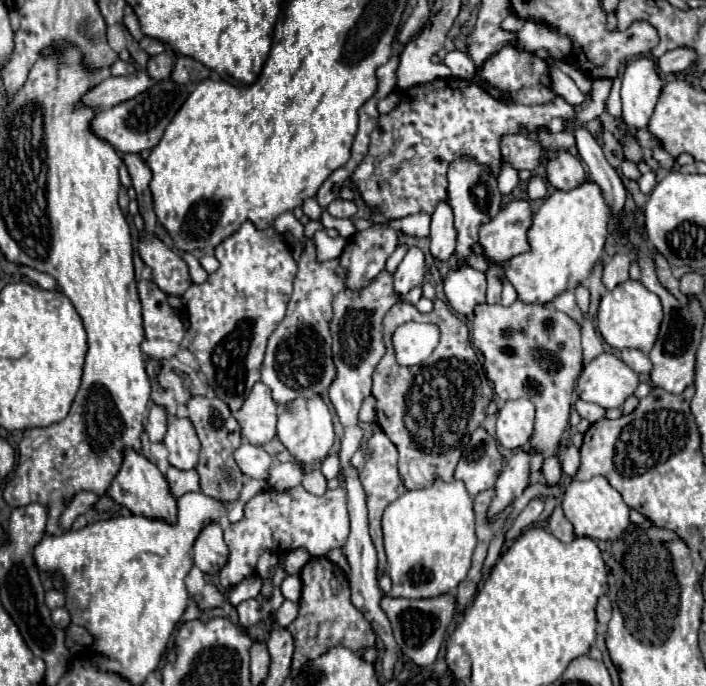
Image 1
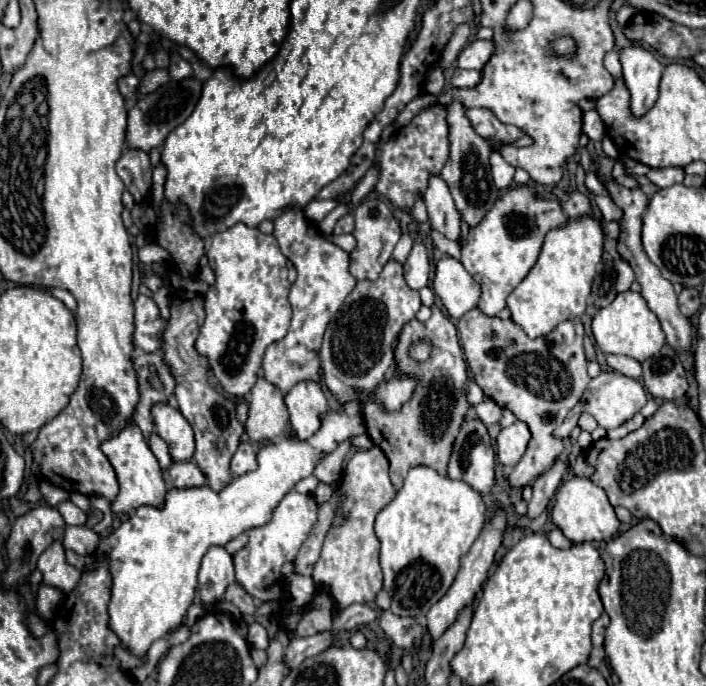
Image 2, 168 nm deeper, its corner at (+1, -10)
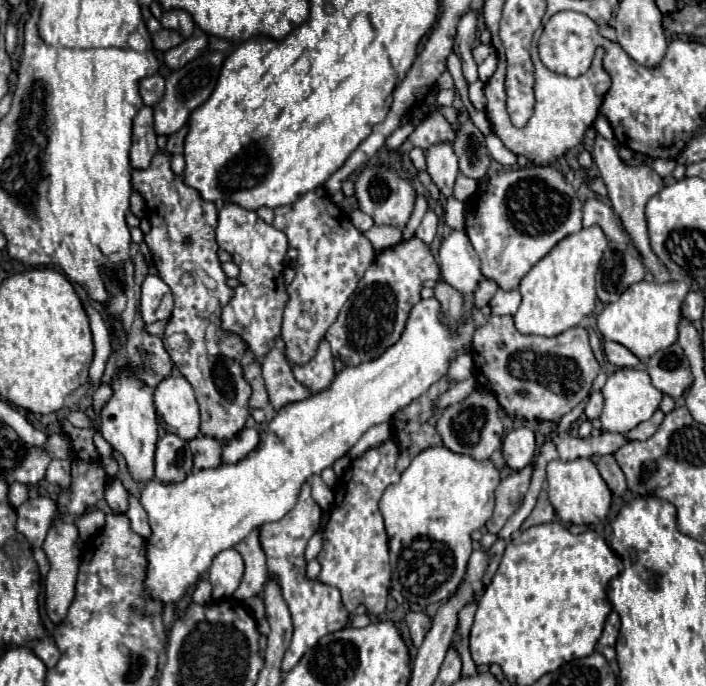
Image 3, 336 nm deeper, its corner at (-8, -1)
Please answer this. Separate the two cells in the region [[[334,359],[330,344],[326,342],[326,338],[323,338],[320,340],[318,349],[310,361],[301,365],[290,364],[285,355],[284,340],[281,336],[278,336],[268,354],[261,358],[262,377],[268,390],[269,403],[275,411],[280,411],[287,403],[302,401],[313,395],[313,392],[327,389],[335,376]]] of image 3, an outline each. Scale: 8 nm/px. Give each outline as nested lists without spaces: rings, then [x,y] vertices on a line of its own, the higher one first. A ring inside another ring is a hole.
[[[281,336],[268,351],[266,356],[261,358],[262,377],[266,384],[269,395],[269,403],[275,411],[280,411],[287,403],[302,401],[313,391],[306,385],[294,378],[292,367],[285,355],[285,344]]]
[[[323,338],[310,361],[301,365],[291,364],[294,378],[313,392],[327,389],[335,376],[334,359],[330,344]]]

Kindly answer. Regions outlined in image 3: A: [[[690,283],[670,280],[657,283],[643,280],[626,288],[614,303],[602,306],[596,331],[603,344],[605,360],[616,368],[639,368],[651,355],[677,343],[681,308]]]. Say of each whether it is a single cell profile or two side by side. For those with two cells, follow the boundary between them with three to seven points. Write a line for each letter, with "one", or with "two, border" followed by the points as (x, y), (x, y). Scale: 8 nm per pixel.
A: two, border (602, 340), (613, 340), (623, 344), (643, 361)

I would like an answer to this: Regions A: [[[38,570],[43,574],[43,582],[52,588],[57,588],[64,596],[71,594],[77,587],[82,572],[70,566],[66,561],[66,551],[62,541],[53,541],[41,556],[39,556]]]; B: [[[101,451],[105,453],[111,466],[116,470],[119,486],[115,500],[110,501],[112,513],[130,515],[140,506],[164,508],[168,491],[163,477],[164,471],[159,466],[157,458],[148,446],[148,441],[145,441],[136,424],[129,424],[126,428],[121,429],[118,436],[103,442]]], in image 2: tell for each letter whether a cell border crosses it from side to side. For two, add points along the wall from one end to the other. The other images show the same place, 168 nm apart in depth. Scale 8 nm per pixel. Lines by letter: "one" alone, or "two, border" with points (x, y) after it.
A: one
B: one

